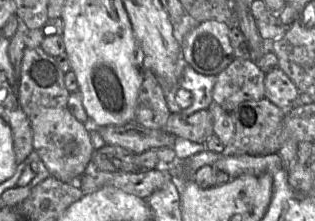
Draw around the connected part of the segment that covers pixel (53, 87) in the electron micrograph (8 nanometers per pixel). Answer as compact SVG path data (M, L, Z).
M40 46L26 47L20 69L18 102L26 113L33 132L33 146L50 174L65 183L78 185L95 151L85 124L77 120L67 107L70 92L56 59Z

